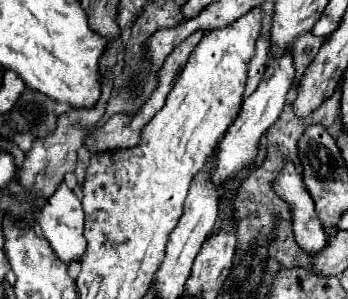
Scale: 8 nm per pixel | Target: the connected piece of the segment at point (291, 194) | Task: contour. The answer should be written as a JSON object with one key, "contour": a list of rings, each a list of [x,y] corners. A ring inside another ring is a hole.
{"contour":[[[292,161],[284,163],[278,177],[272,181],[272,189],[290,207],[296,243],[306,253],[316,253],[316,249],[322,249],[328,235],[326,235],[320,219],[316,217],[314,201],[306,189],[306,185],[302,183],[302,175],[296,171]]]}

